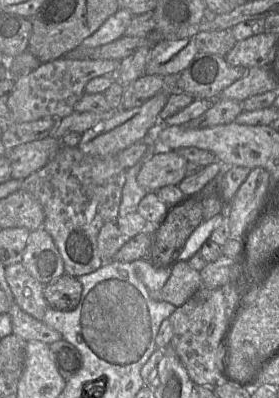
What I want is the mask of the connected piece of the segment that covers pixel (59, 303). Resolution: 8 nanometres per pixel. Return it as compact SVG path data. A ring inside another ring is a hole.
M64 273L44 287L44 298L54 310L71 311L80 301L82 285L76 277Z

